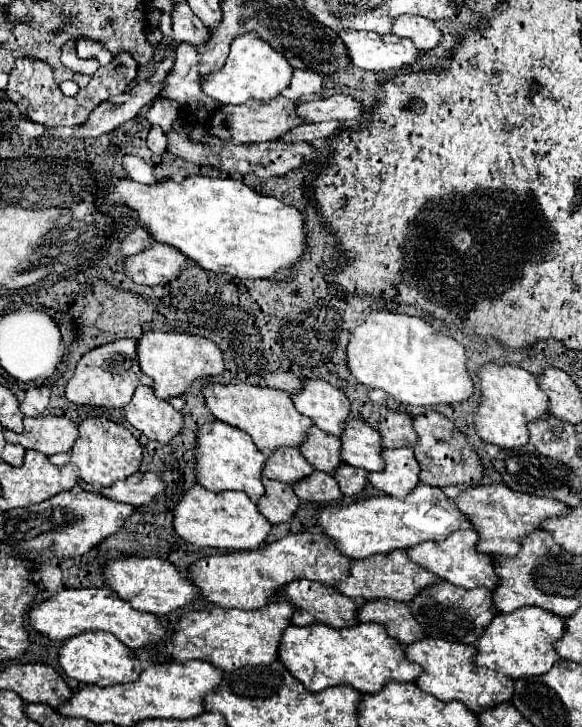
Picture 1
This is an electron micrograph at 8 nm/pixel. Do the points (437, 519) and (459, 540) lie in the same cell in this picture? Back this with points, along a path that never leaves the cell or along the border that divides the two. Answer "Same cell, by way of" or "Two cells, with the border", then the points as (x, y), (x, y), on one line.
Two cells, with the border (407, 550), (425, 541), (444, 541), (453, 531), (460, 528), (473, 527)

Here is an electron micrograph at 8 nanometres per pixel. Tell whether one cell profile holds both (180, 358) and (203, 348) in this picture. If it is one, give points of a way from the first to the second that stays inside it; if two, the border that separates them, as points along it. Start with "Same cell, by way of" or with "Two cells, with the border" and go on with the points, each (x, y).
Same cell, by way of (192, 350)

